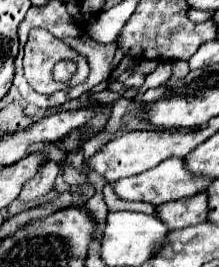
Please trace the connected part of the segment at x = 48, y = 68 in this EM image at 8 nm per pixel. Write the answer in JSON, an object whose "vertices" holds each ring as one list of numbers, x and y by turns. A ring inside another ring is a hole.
{"vertices":[[34,28,28,36,28,42,24,46,24,74,28,84,44,94,52,94,58,92,60,82,52,80,52,68,58,60,62,58,70,58,77,64,76,76,64,84,66,86,76,86,86,82,86,78,90,73,90,68,86,56,78,54,76,50,72,50,68,44,60,42,54,34,50,34,48,30,40,30],[30,72,30,74,28,74],[50,90,50,92,48,92]]}

